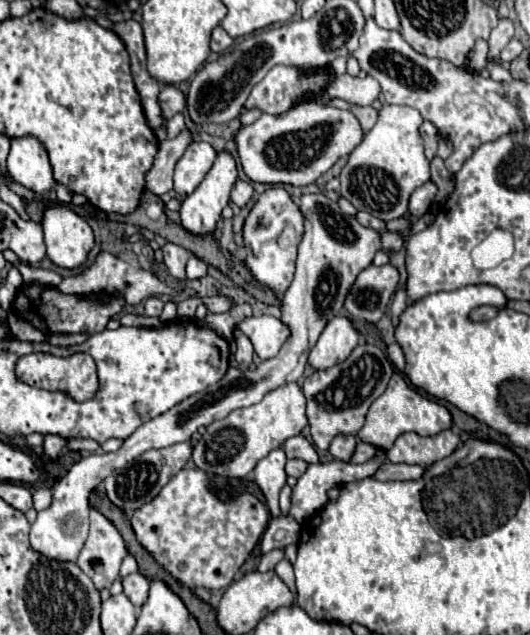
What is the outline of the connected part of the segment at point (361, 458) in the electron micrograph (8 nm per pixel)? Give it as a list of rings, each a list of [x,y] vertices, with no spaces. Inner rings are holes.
[[[358,440],[356,452],[354,452],[354,456],[352,456],[350,462],[354,462],[354,464],[364,464],[364,462],[372,460],[372,458],[376,456],[376,452],[378,452],[378,448],[374,448],[372,444],[366,444],[366,442],[360,442],[360,440]]]

